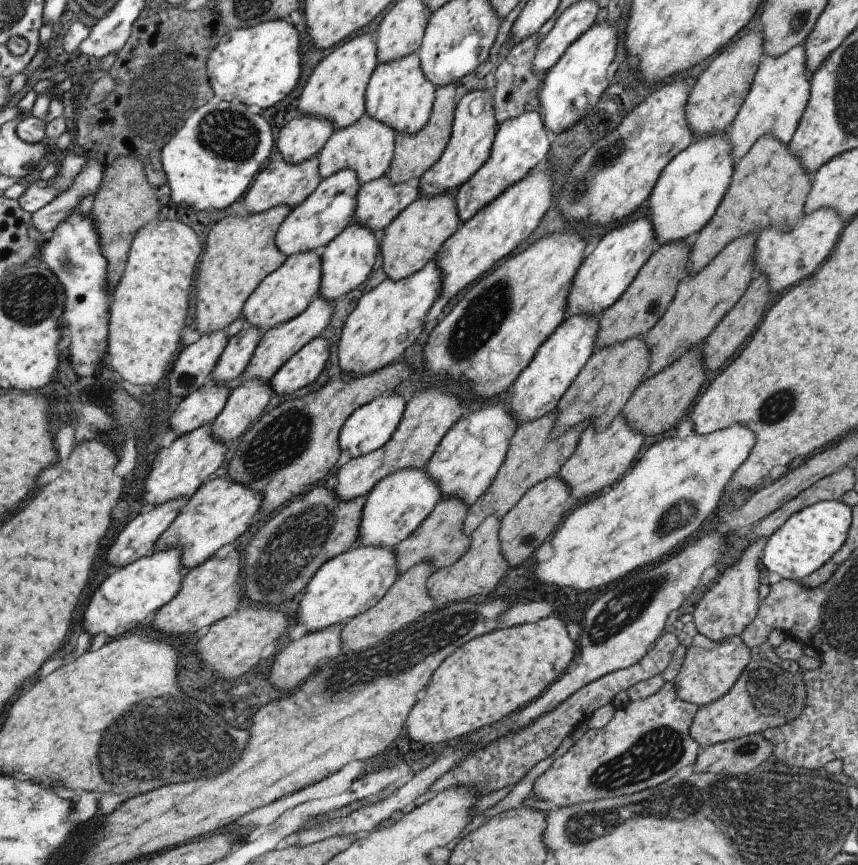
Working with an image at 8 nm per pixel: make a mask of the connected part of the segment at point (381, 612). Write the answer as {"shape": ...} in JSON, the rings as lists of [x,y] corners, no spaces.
{"shape":[[[419,562],[401,573],[385,595],[362,614],[349,619],[342,627],[341,644],[347,653],[367,650],[386,640],[390,635],[402,630],[414,621],[430,613],[435,608],[435,600],[427,594],[426,580],[434,570],[429,562]]]}

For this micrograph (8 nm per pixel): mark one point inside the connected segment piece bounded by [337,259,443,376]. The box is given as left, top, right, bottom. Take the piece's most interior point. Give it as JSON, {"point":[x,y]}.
{"point":[385,323]}

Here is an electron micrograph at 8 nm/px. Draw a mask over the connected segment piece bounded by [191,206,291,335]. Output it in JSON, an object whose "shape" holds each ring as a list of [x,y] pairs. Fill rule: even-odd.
{"shape":[[[271,206],[268,210],[245,216],[225,216],[217,224],[211,227],[202,255],[199,256],[197,272],[195,272],[195,302],[193,302],[193,323],[192,328],[199,334],[205,335],[225,329],[231,322],[241,314],[241,308],[251,296],[251,292],[257,288],[257,284],[274,272],[286,260],[285,254],[281,254],[275,248],[275,232],[285,220],[291,208],[287,206]]]}

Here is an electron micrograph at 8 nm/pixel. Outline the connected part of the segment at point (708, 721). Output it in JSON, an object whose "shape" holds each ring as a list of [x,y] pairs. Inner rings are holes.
{"shape":[[[754,656],[743,668],[739,678],[725,696],[696,708],[689,724],[689,736],[700,749],[713,744],[758,733],[769,727],[777,727],[797,718],[805,704],[805,686],[800,672],[792,674],[775,663]]]}

